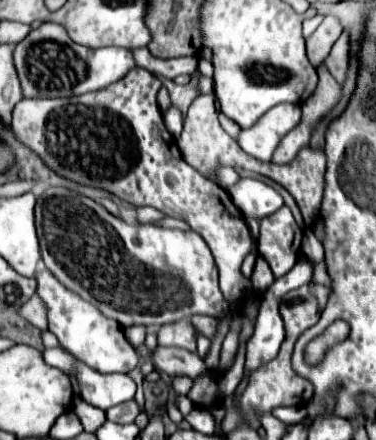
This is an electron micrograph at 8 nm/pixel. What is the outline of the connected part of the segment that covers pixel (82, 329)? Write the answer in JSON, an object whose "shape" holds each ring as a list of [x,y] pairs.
{"shape":[[[47,269],[37,273],[37,295],[47,303],[49,309],[49,331],[61,341],[63,349],[67,349],[73,357],[81,359],[85,365],[101,371],[101,373],[129,373],[139,363],[137,351],[127,343],[123,335],[123,327],[107,319],[93,307],[85,303],[77,293],[65,289]]]}

